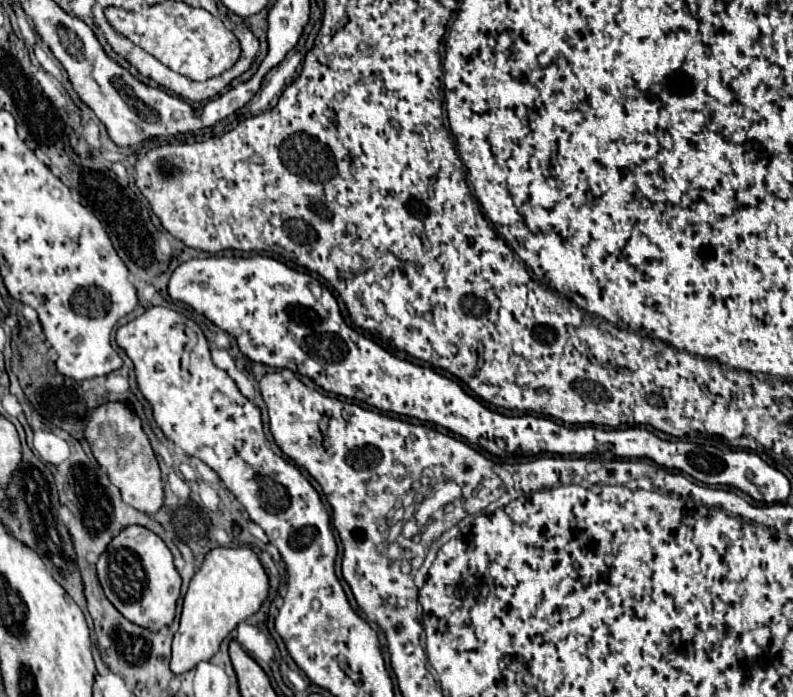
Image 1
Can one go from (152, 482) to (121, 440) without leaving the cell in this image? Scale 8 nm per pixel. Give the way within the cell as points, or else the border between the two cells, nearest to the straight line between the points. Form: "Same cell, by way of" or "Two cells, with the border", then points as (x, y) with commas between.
Same cell, by way of (129, 466)

